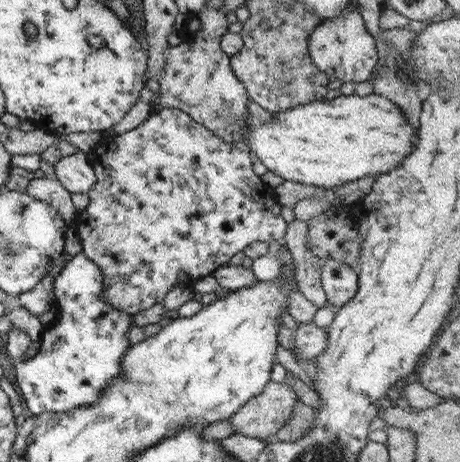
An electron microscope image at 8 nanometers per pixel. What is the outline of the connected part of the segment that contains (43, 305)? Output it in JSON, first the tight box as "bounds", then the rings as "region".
{"bounds":[17,253,70,319],"region":[[[67,253],[62,254],[54,264],[51,272],[39,284],[36,284],[33,289],[27,290],[17,295],[19,304],[25,310],[28,310],[33,316],[38,319],[51,309],[56,304],[55,295],[53,294],[53,279],[56,274],[63,268],[63,265],[69,260],[70,256]]]}

